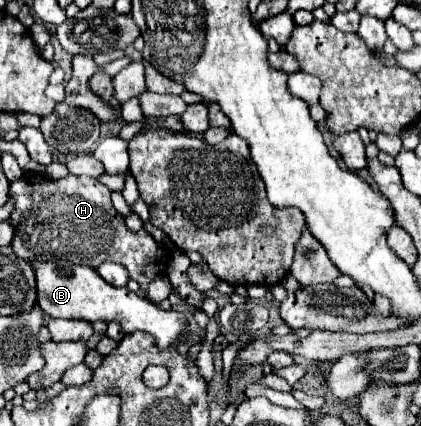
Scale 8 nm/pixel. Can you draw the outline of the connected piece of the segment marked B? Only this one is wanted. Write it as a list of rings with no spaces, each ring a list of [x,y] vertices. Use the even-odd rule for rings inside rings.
[[[31,260],[31,266],[35,270],[35,280],[37,280],[37,304],[51,318],[81,318],[87,322],[117,320],[123,324],[125,334],[133,334],[135,330],[149,332],[157,340],[159,348],[169,348],[189,330],[187,316],[183,312],[161,310],[157,304],[149,302],[147,298],[129,292],[129,288],[115,288],[107,284],[93,268],[85,268],[65,260],[59,262]]]

